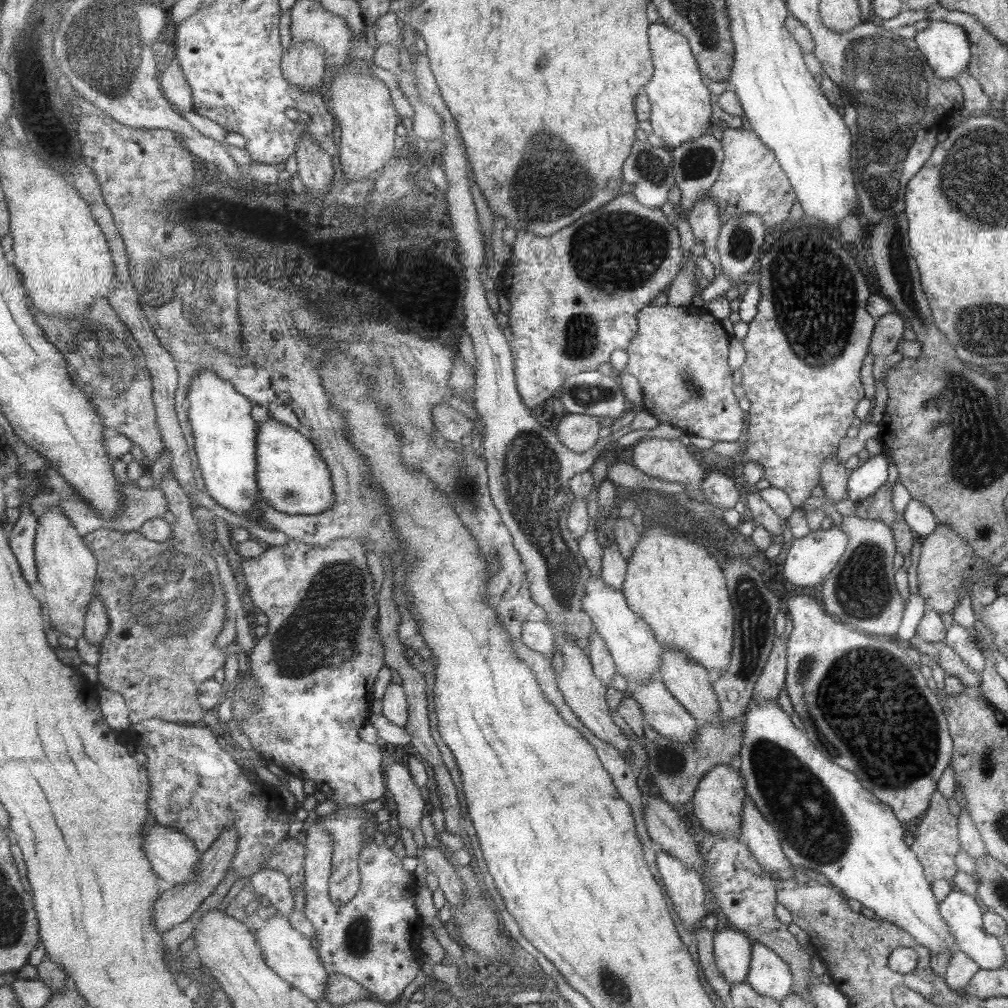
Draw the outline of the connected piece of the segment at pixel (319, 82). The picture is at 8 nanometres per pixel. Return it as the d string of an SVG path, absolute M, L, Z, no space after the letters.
M302 42L295 46L291 43L283 56L284 75L304 92L323 88L327 66L324 48L316 44Z

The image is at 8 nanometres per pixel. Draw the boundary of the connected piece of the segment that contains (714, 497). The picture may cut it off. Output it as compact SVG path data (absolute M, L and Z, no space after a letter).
M716 470L706 472L701 488L703 496L721 512L733 508L735 502L742 497L738 482Z

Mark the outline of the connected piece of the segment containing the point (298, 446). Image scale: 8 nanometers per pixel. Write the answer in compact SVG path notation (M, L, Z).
M269 418L258 424L257 473L260 497L285 516L314 515L336 504L333 474L320 449L291 424Z

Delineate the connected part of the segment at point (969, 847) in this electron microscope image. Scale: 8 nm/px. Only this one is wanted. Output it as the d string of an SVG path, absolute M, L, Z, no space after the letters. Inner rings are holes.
M955 782L953 790L955 796L953 796L953 799L959 805L959 816L956 817L956 820L960 848L972 857L973 860L980 859L986 851L977 827L967 816L967 806L965 806L963 793L962 786Z

